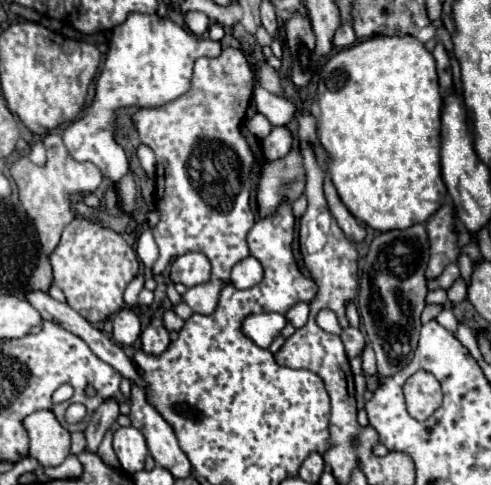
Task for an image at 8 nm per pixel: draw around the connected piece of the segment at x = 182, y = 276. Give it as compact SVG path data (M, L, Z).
M186 252L172 262L170 278L172 282L182 282L184 286L196 286L210 280L210 260L200 252Z

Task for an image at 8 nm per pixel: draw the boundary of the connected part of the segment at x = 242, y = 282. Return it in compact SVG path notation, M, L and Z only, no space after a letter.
M254 256L240 260L230 274L230 282L236 288L252 288L262 280L262 266Z

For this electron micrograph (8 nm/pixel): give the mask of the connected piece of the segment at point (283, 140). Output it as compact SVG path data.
M284 126L272 128L272 132L262 140L262 156L266 162L280 160L290 152L290 146L292 146L290 130Z

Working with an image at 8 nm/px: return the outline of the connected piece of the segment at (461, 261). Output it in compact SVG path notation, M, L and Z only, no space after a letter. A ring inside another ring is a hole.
M462 252L462 254L458 256L458 268L460 268L460 274L464 276L464 280L466 280L466 284L468 284L470 274L472 274L472 260L470 260L470 256L468 256L466 252Z

